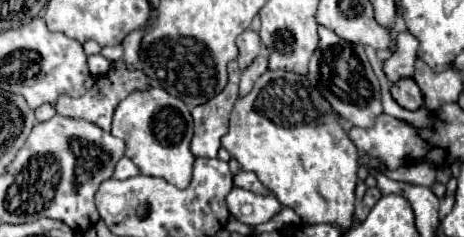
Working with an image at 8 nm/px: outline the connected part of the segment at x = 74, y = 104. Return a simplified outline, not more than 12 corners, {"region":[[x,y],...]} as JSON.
{"region":[[113,61],[107,75],[79,99],[59,97],[57,115],[111,129],[113,111],[135,89],[143,71]]}

